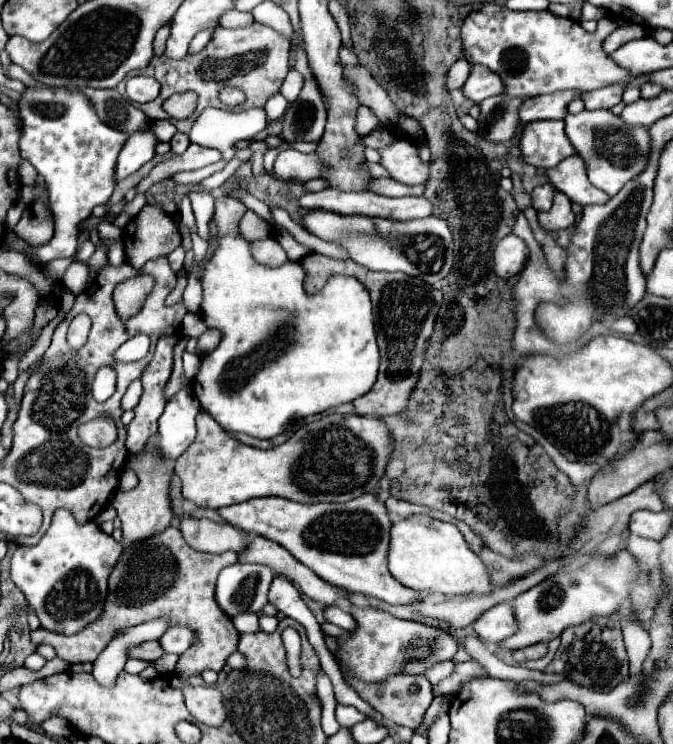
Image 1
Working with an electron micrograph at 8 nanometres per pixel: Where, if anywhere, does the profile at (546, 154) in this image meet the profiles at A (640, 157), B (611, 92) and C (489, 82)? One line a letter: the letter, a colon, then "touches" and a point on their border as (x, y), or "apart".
A: touches (568, 137)
B: apart
C: apart

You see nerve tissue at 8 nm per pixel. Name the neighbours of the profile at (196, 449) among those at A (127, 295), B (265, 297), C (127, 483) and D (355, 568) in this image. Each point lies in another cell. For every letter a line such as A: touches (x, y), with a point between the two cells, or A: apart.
A: apart
B: touches (215, 420)
C: apart
D: touches (298, 501)

